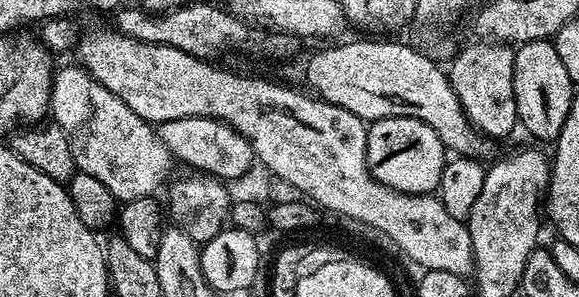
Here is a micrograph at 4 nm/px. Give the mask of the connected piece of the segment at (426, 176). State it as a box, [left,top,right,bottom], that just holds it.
[366,118,448,196]

